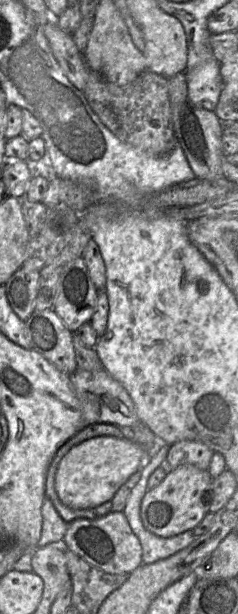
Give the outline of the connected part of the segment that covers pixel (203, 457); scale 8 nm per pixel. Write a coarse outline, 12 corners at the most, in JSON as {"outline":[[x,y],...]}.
{"outline":[[191,440],[169,445],[170,470],[191,464],[207,470],[214,451]]}

